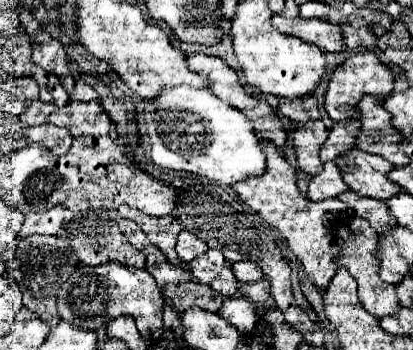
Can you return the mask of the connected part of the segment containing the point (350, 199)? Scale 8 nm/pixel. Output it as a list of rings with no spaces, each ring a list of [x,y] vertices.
[[[346,191],[346,193],[340,195],[338,199],[344,201],[358,217],[366,219],[378,235],[382,235],[386,227],[394,227],[394,223],[396,223],[396,221],[392,219],[388,207],[386,207],[384,203],[376,201],[376,199],[358,197],[354,191]]]

